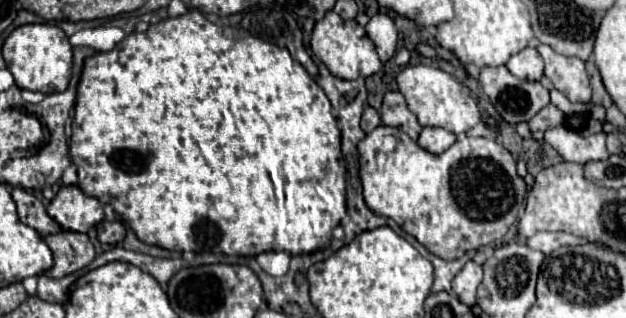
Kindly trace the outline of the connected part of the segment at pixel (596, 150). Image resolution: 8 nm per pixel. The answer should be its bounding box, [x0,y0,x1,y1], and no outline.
[544,128,610,162]

